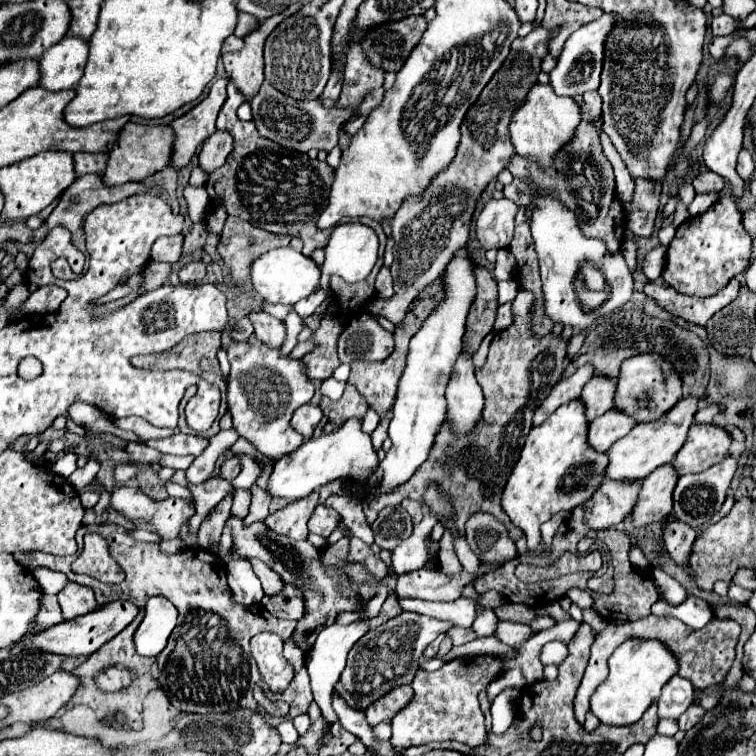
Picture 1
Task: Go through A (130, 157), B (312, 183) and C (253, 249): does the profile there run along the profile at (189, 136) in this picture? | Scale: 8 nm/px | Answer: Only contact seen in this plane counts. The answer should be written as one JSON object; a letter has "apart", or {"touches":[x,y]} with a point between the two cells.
{"A":{"touches":[171,144]},"B":{"touches":[222,105]},"C":"apart"}

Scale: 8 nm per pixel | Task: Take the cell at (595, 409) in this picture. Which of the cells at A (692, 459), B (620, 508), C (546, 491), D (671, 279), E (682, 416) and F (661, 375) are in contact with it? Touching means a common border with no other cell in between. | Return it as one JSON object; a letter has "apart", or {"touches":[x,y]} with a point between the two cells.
{"A":"apart","B":"apart","C":{"touches":[584,410]},"D":"apart","E":"apart","F":{"touches":[614,393]}}

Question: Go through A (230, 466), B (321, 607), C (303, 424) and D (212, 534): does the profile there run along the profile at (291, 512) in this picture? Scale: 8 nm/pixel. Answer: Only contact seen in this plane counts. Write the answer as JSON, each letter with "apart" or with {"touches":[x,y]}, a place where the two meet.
{"A":"apart","B":{"touches":[282,534]},"C":"apart","D":"apart"}

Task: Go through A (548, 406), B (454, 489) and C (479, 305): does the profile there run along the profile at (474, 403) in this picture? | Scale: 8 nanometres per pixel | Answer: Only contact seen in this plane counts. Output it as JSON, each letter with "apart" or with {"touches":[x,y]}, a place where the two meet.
{"A":"apart","B":{"touches":[481,414]},"C":{"touches":[468,349]}}

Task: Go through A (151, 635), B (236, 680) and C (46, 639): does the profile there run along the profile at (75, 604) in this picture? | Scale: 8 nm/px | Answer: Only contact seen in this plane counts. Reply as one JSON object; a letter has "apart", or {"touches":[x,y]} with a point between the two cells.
{"A":"apart","B":{"touches":[83,585]},"C":{"touches":[81,615]}}

